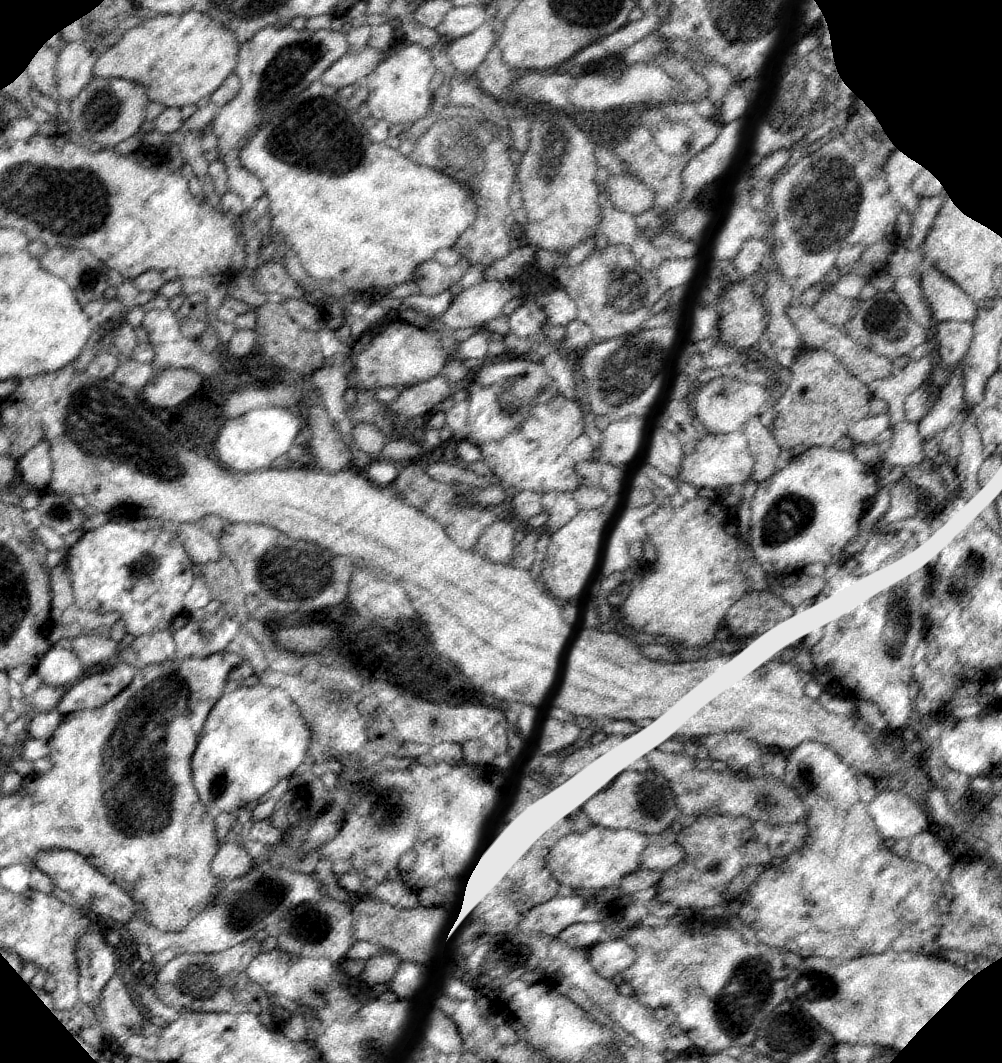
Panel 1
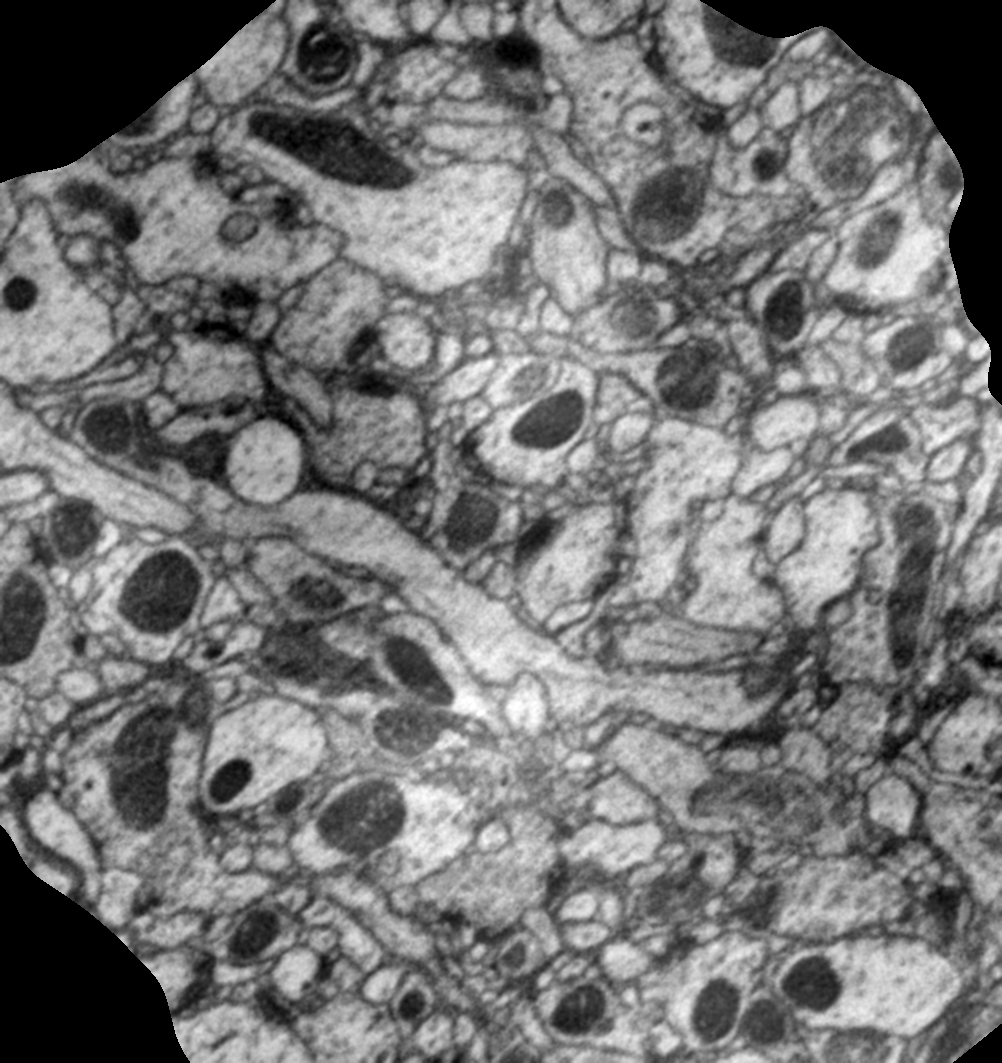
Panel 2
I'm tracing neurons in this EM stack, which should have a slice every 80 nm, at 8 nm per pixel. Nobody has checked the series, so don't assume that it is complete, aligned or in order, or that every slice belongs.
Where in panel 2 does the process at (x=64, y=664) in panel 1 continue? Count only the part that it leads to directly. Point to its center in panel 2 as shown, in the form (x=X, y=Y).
(x=81, y=686)

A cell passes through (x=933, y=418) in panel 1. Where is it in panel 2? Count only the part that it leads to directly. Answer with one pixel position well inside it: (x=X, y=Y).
(x=945, y=466)

